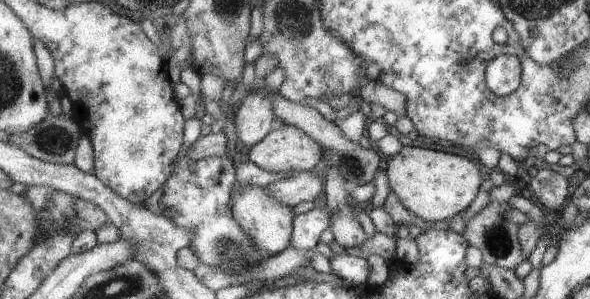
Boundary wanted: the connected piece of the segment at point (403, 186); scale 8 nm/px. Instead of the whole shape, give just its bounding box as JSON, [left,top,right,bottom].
[385,146,483,222]

